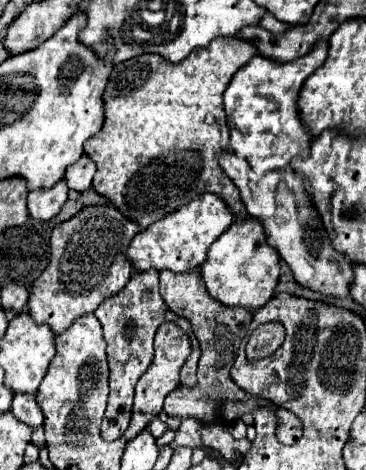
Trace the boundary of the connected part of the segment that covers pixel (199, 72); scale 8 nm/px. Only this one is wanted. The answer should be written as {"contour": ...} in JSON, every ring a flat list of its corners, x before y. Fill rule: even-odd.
{"contour":[[216,38,216,40,212,40,212,44,210,44,208,48,196,48,196,50,192,50,190,56,184,58,180,64,172,64,172,62,164,60,164,58,158,56,158,54,142,54,142,56,136,56,136,58,132,58,132,60,126,60,126,62,116,64,116,66,112,68,110,78,108,78,108,84,106,84,106,88,104,88,104,126,102,126,102,130,100,130,96,136,92,136,92,140,88,140,88,144,84,144,84,154,86,154,92,162,96,162,96,168,98,168,96,174,94,174,94,180,92,180,92,188,94,188,98,194,102,194,102,196,106,196,108,200,112,200,112,204,114,204,128,220,136,222,136,224,140,226,140,230,144,230,144,228,148,228,150,224,154,224,156,220,168,216,168,212,174,212,176,208,182,208,184,204,188,204,188,200,192,200,192,198,196,198,196,196,200,196,200,194,204,194,204,192,212,192,212,194,220,196,220,198,226,202,228,210,230,210,236,218,248,218,246,208,244,208,244,204,242,204,242,200,240,200,240,194,236,192,236,186,232,184,232,180,228,180,228,176,224,176,224,172,222,172,220,166,218,166,218,160,220,160,222,152,228,150,228,138,230,138,230,132,228,132,228,126,226,126,226,114,224,114,224,106,222,106,222,94,224,94,228,82,232,80,232,76,234,76,244,64,248,64,248,60,254,58,254,56,256,56,256,48,254,48,250,42,246,42,246,40]]}

